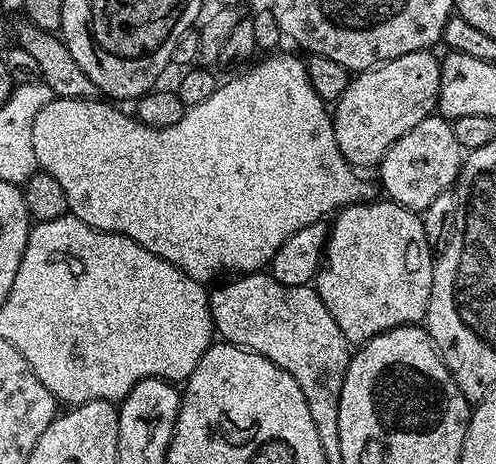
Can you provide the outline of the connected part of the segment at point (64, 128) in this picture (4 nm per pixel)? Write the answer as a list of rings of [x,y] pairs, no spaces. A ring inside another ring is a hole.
[[[282,52],[263,56],[266,58],[259,65],[251,64],[242,71],[247,73],[239,72],[234,75],[239,77],[234,77],[231,81],[223,80],[218,89],[212,91],[212,96],[204,99],[204,103],[189,106],[180,123],[172,123],[172,127],[163,129],[148,127],[138,120],[137,116],[130,114],[129,117],[128,114],[121,113],[117,104],[106,99],[55,97],[47,105],[40,107],[40,115],[36,115],[32,123],[32,151],[36,151],[38,169],[53,175],[60,182],[60,187],[68,198],[71,214],[100,232],[118,233],[121,237],[140,243],[145,249],[152,251],[152,255],[172,263],[196,281],[209,282],[209,277],[214,277],[217,273],[241,275],[265,270],[284,243],[284,239],[296,235],[300,227],[319,224],[326,219],[322,217],[329,218],[335,211],[341,211],[348,205],[356,205],[359,201],[372,201],[376,197],[376,189],[374,193],[372,186],[362,185],[361,179],[354,174],[357,172],[344,159],[340,147],[336,147],[333,116],[328,112],[327,102],[322,101],[320,95],[316,95],[316,87],[310,82],[310,73],[306,69],[306,61]]]

